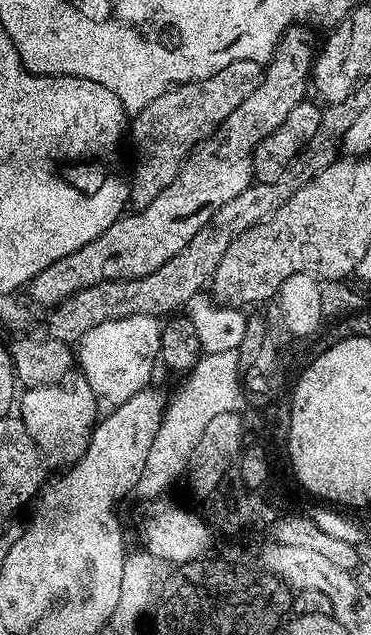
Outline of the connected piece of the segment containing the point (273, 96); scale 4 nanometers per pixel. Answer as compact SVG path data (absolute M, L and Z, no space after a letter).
M294 26L282 34L277 47L271 53L271 59L264 65L257 89L245 98L206 140L200 140L193 147L193 151L185 159L185 165L179 170L175 182L171 182L171 186L167 186L167 190L163 190L163 194L159 194L159 198L155 198L155 202L151 202L151 206L134 211L132 213L134 216L122 215L121 219L115 221L107 230L103 230L103 234L99 234L99 238L95 238L87 246L67 254L67 258L59 258L59 262L51 262L51 266L47 266L47 270L43 270L37 277L29 281L27 293L29 292L30 298L28 297L28 299L34 305L37 303L38 309L48 310L56 308L67 298L71 298L77 292L96 284L106 284L109 280L143 278L155 270L159 270L159 266L163 266L171 258L175 258L175 254L179 254L179 250L183 250L187 246L187 242L191 242L191 238L195 238L195 234L199 234L199 230L203 230L203 226L207 226L207 222L211 222L211 218L217 213L219 206L227 206L227 202L231 202L231 198L239 198L239 194L243 194L243 190L247 190L249 185L254 183L253 151L255 146L259 142L263 142L263 138L267 138L267 134L279 130L279 126L283 126L287 114L291 114L291 110L295 110L295 106L300 100L306 99L305 87L307 89L310 87L311 69L315 59L315 44L313 48L312 42L309 41L308 30L310 31L305 26Z

